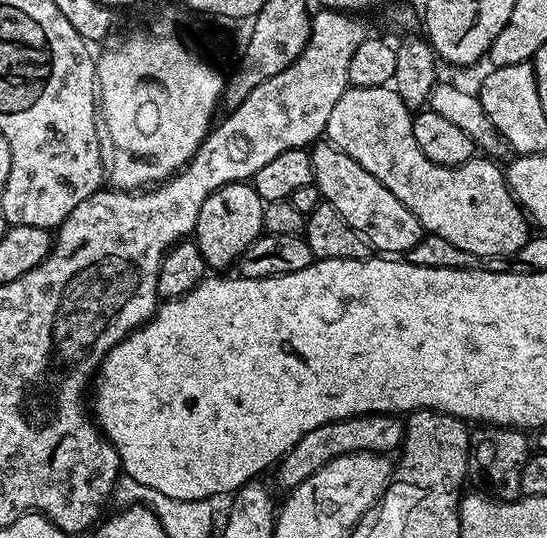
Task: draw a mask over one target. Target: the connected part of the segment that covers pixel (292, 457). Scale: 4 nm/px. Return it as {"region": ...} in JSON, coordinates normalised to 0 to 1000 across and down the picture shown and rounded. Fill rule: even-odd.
{"region":[[[676,768],[662,775],[634,775],[623,783],[596,786],[589,794],[574,794],[574,801],[561,805],[510,859],[503,874],[505,887],[521,901],[521,911],[532,913],[561,887],[574,883],[574,875],[596,868],[596,861],[603,861],[612,849],[660,838],[704,846],[717,846],[720,840],[722,844],[737,829],[740,796],[740,784],[715,768]]]}

